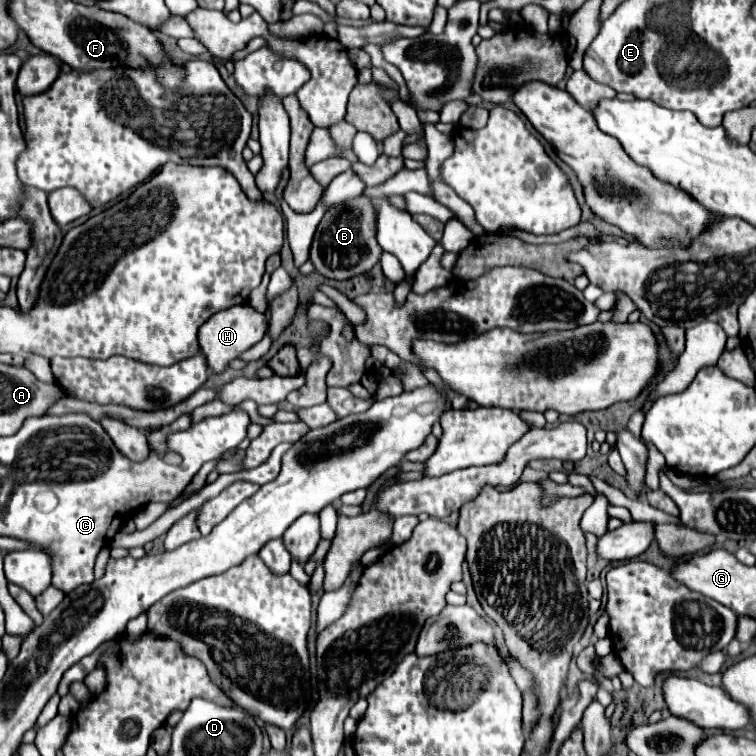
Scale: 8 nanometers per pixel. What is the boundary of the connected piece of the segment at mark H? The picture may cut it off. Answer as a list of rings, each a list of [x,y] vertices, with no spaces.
[[[236,305],[224,311],[218,311],[216,315],[212,315],[198,333],[198,343],[200,343],[200,351],[206,357],[208,369],[214,375],[220,375],[228,369],[228,365],[238,359],[244,351],[248,351],[252,345],[256,345],[266,331],[266,319],[264,315],[256,313],[250,305]]]

